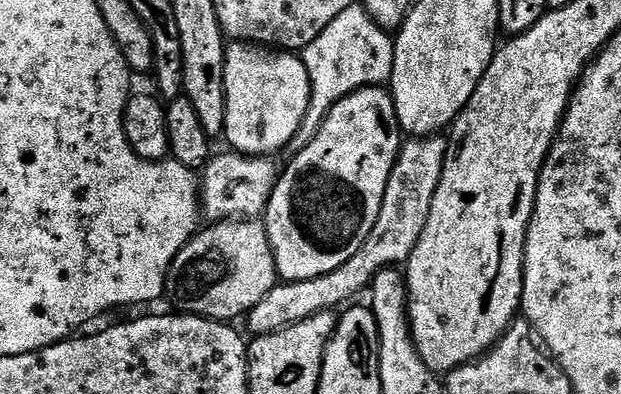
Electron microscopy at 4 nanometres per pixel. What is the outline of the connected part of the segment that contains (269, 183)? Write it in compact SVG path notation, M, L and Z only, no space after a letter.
M235 151L227 152L217 152L202 170L200 204L203 216L212 223L259 218L267 209L268 200L276 186L278 165L276 169L272 162L275 160L268 157L248 157Z

